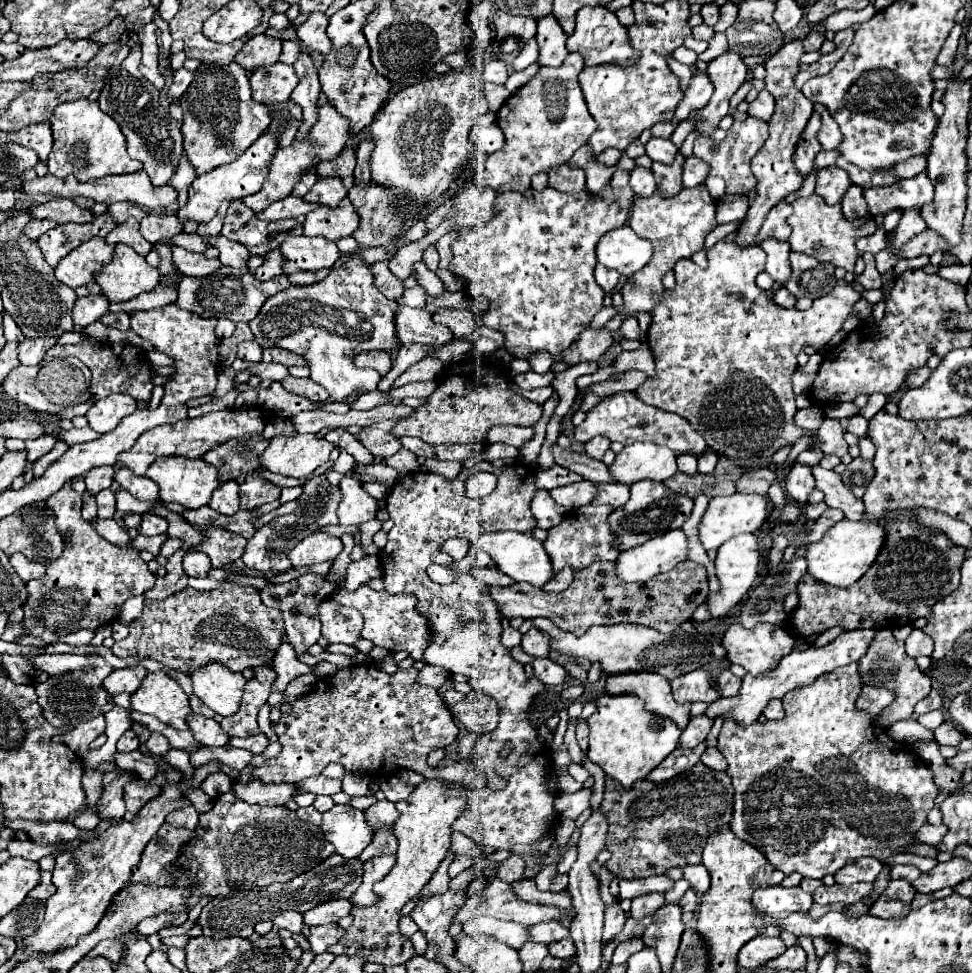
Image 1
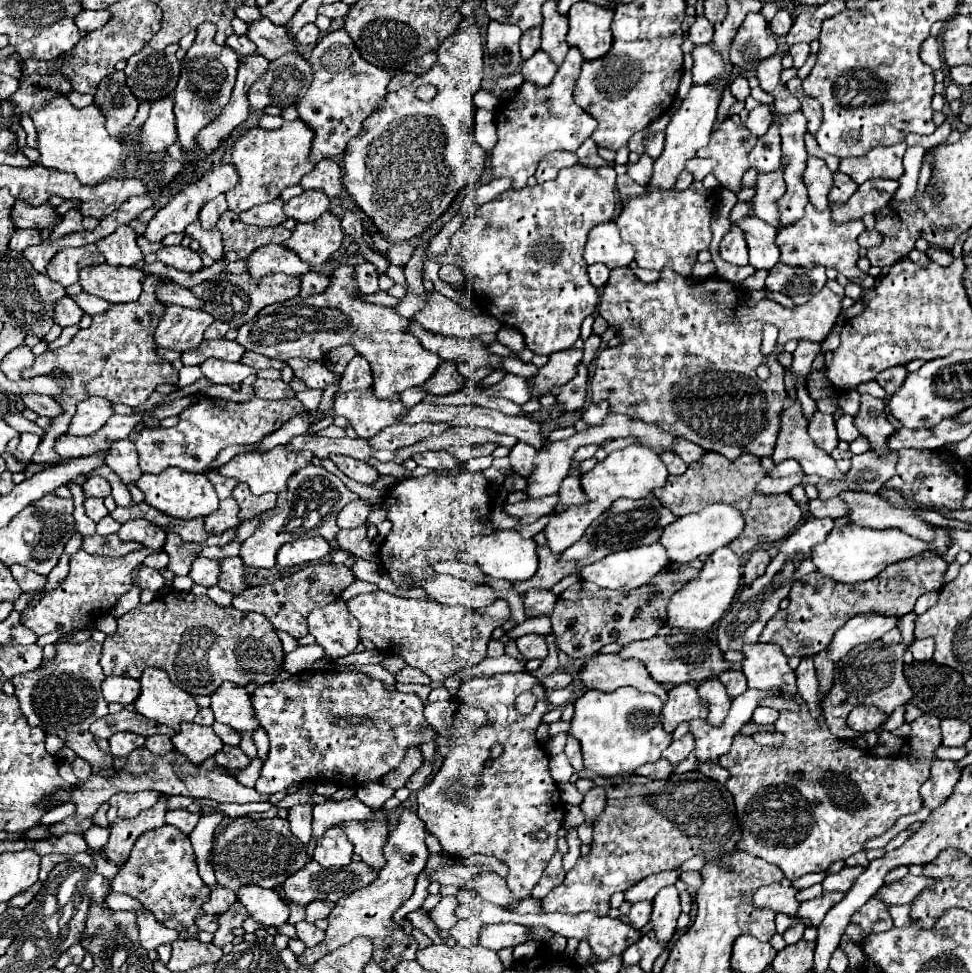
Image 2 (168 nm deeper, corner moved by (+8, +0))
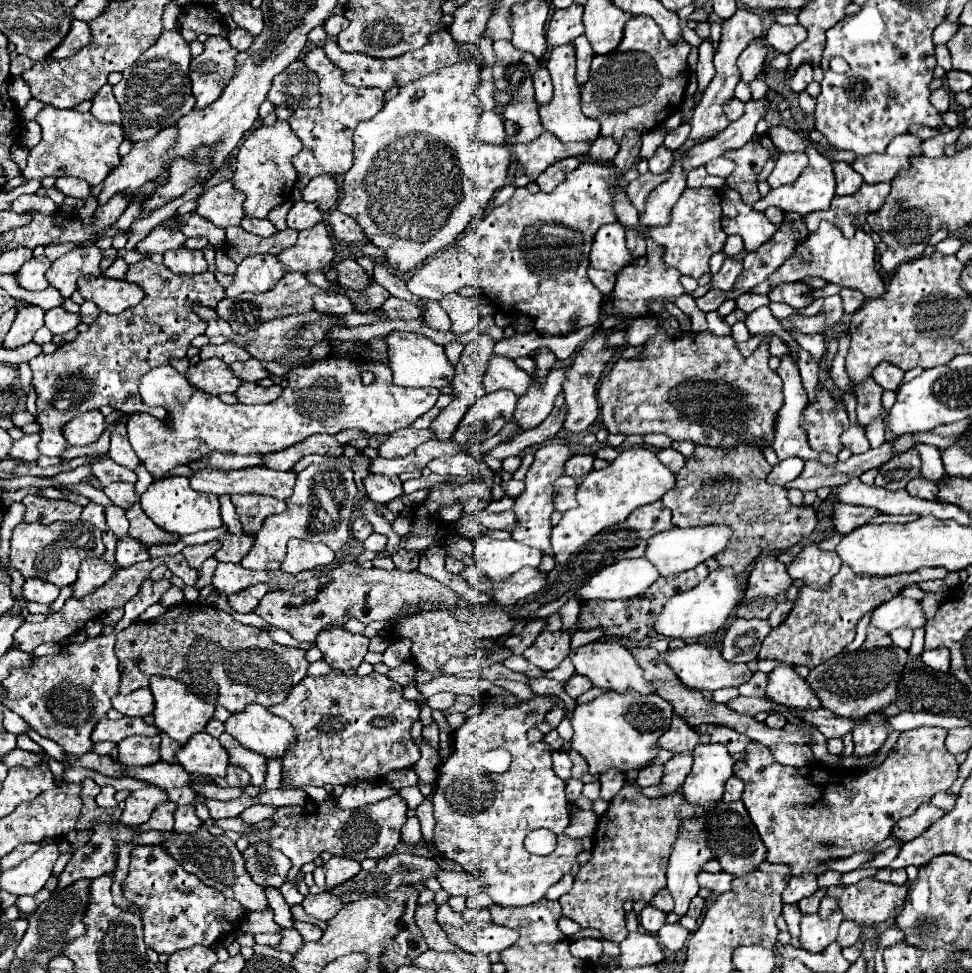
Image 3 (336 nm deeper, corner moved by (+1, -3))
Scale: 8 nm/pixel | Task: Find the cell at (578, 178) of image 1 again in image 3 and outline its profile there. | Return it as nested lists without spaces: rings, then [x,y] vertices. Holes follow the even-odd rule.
[[[575,156],[563,158],[563,160],[555,162],[551,168],[547,168],[547,170],[539,176],[539,180],[535,180],[535,182],[539,184],[539,188],[541,188],[543,192],[551,192],[551,190],[553,190],[557,184],[561,184],[561,182],[565,180],[565,176],[567,176],[569,172],[573,172],[579,164],[581,164],[581,158],[575,158]]]

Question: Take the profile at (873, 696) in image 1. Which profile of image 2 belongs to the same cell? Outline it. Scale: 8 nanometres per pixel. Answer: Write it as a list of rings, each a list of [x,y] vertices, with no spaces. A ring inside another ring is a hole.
[[[856,707],[848,715],[848,727],[858,733],[876,731],[880,725],[884,725],[888,715],[876,707]]]

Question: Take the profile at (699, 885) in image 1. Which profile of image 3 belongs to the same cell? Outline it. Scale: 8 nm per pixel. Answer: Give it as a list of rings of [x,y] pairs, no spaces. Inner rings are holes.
[[[701,872],[701,874],[697,876],[697,880],[699,880],[699,886],[701,886],[701,888],[707,888],[707,890],[711,890],[711,892],[715,892],[715,894],[721,894],[721,892],[727,892],[727,890],[731,888],[733,876],[727,874],[727,872],[719,872],[719,874]]]

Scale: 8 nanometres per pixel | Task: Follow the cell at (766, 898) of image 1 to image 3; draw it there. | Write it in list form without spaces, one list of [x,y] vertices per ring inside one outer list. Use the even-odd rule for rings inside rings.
[[[815,876],[791,878],[787,888],[783,890],[783,902],[785,904],[797,904],[801,898],[811,896],[815,890],[817,890],[817,878]]]

